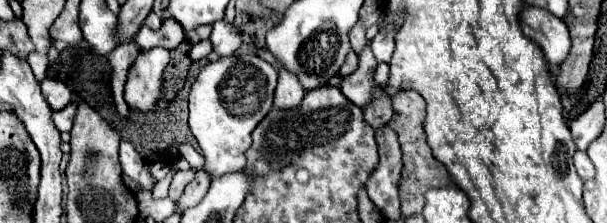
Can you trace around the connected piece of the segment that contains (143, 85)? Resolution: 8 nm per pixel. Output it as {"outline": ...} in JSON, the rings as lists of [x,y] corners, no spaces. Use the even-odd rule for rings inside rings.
{"outline":[[[165,48],[141,52],[129,68],[125,82],[125,102],[139,112],[155,110],[163,92],[163,70],[169,64]]]}

